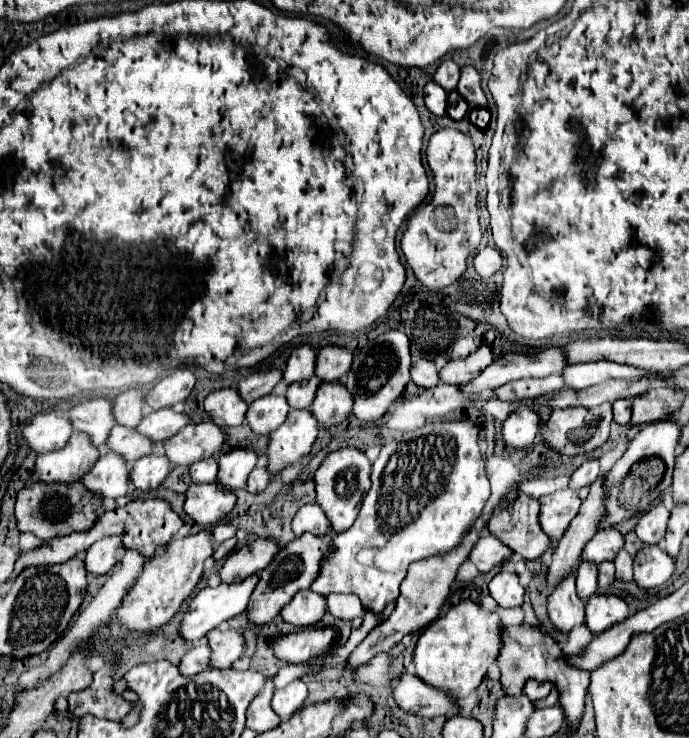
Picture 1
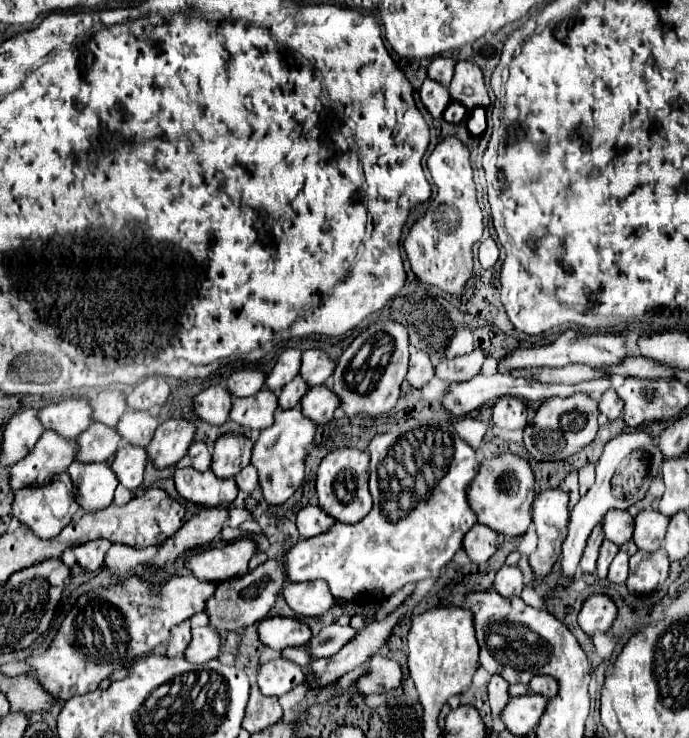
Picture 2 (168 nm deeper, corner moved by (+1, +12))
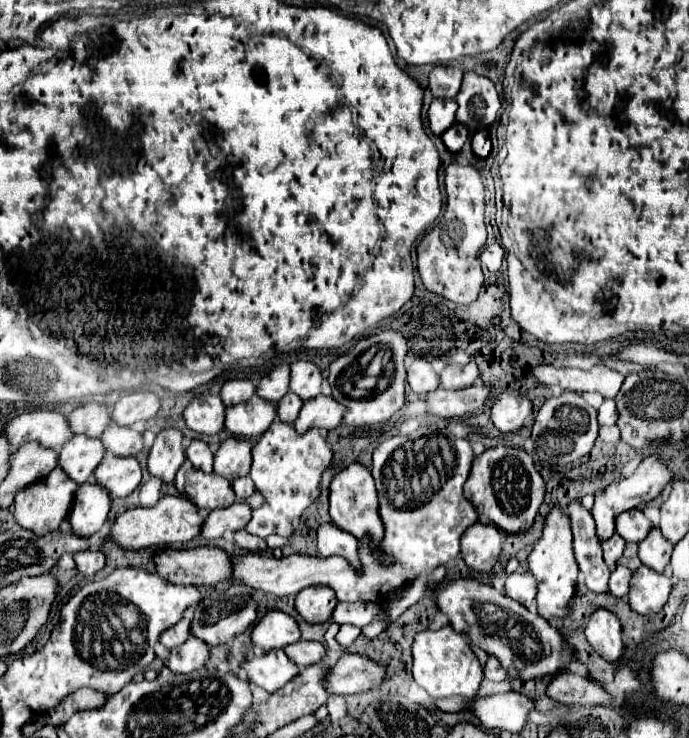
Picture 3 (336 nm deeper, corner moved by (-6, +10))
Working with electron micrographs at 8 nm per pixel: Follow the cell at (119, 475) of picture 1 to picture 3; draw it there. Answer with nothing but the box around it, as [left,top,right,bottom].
[69,482,111,536]

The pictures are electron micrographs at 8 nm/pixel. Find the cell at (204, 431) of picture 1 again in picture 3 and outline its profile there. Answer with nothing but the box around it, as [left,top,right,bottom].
[147,428,185,482]

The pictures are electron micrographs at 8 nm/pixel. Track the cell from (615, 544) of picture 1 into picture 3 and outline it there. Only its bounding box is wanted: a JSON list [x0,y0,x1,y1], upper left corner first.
[617,508,653,542]

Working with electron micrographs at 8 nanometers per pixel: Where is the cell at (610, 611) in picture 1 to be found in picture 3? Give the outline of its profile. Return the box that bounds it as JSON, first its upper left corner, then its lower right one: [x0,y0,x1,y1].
[585,608,623,662]

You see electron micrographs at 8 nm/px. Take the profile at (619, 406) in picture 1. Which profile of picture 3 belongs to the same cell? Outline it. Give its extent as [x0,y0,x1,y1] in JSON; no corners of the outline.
[599,398,619,424]

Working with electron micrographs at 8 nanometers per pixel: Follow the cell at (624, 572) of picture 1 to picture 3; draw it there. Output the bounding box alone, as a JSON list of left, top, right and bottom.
[609,566,631,596]

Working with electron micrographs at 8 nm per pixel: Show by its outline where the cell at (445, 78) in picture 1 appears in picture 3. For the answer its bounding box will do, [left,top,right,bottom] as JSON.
[429,66,463,98]

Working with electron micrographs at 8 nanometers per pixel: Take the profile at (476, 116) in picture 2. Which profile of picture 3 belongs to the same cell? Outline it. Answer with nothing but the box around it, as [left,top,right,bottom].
[471,128,491,158]

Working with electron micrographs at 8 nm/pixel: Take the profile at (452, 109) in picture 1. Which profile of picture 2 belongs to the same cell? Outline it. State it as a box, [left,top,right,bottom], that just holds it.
[444,102,466,124]

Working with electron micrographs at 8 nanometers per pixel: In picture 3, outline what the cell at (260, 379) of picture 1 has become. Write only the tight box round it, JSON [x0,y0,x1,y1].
[221,378,255,406]

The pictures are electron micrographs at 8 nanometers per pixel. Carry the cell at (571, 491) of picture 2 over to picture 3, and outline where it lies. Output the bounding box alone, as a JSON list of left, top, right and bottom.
[569,500,609,592]

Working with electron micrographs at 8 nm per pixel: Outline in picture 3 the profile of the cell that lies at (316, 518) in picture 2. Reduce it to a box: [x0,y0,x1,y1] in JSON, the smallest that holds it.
[317,522,359,566]

